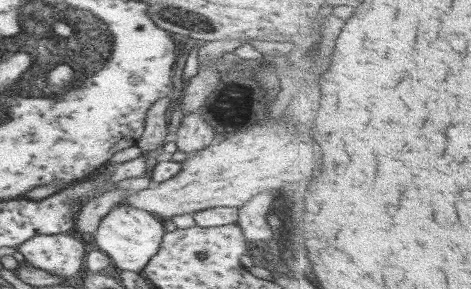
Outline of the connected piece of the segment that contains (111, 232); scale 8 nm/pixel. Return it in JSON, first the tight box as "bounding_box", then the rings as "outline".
{"bounding_box":[91,202,164,273],"outline":[[[118,202],[99,219],[99,225],[97,225],[91,240],[99,251],[103,251],[111,259],[111,265],[119,271],[141,273],[143,266],[151,259],[151,255],[155,255],[155,251],[158,251],[164,232],[163,221],[158,217]]]}

